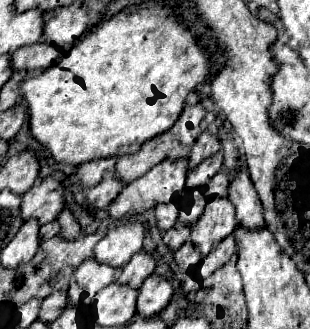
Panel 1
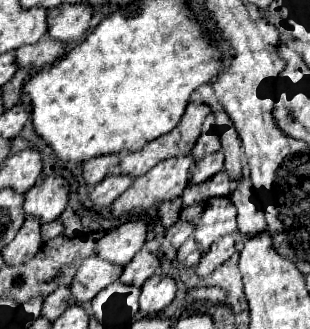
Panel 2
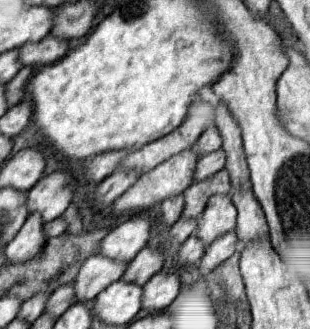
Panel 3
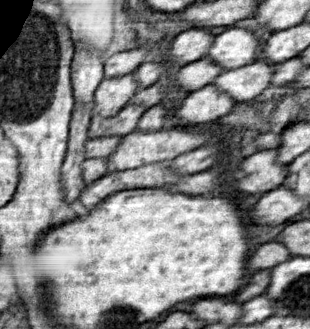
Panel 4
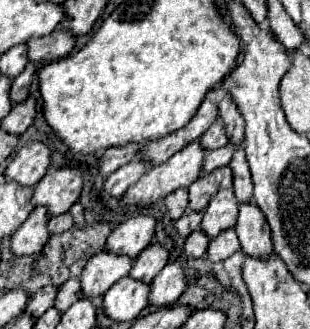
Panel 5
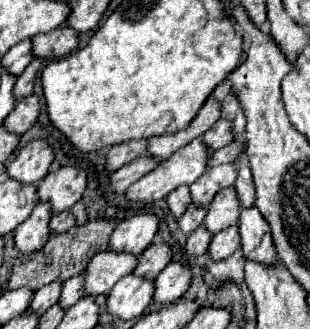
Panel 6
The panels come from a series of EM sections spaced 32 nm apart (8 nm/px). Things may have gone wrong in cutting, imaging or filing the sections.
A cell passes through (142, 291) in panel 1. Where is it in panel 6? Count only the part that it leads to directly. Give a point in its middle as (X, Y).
(175, 281)

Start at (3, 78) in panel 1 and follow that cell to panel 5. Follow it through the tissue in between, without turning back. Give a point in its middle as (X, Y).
(15, 61)

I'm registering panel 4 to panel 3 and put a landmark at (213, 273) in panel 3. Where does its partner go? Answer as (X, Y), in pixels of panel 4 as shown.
(138, 43)

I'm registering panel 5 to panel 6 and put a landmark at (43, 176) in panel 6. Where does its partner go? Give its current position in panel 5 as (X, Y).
(43, 176)

